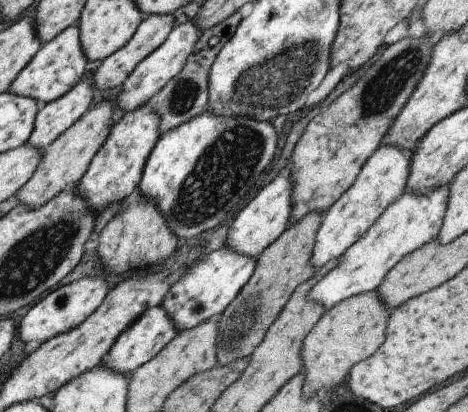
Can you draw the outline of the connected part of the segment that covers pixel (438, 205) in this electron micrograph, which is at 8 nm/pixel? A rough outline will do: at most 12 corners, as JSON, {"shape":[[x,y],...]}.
{"shape":[[449,184],[398,199],[305,297],[327,312],[374,292],[435,239]]}

